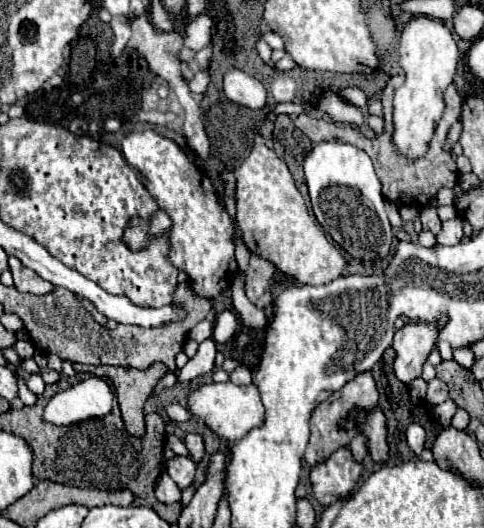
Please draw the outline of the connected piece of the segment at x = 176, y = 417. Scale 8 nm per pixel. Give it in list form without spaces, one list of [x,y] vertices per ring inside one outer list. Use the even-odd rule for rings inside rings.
[[[167,405],[165,407],[165,413],[167,413],[167,417],[171,419],[171,421],[175,421],[175,423],[185,423],[185,421],[189,421],[189,417],[191,417],[191,413],[183,407],[183,405]]]

